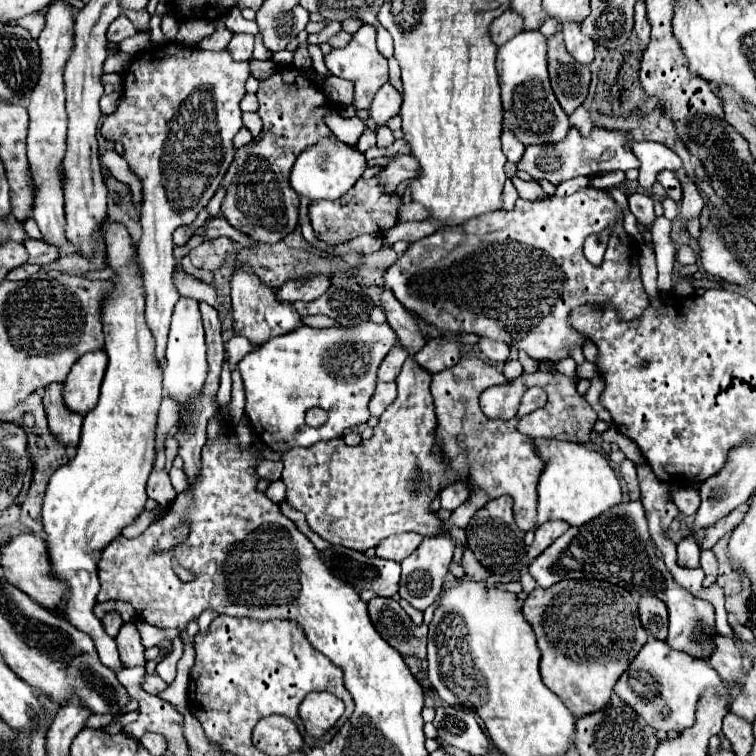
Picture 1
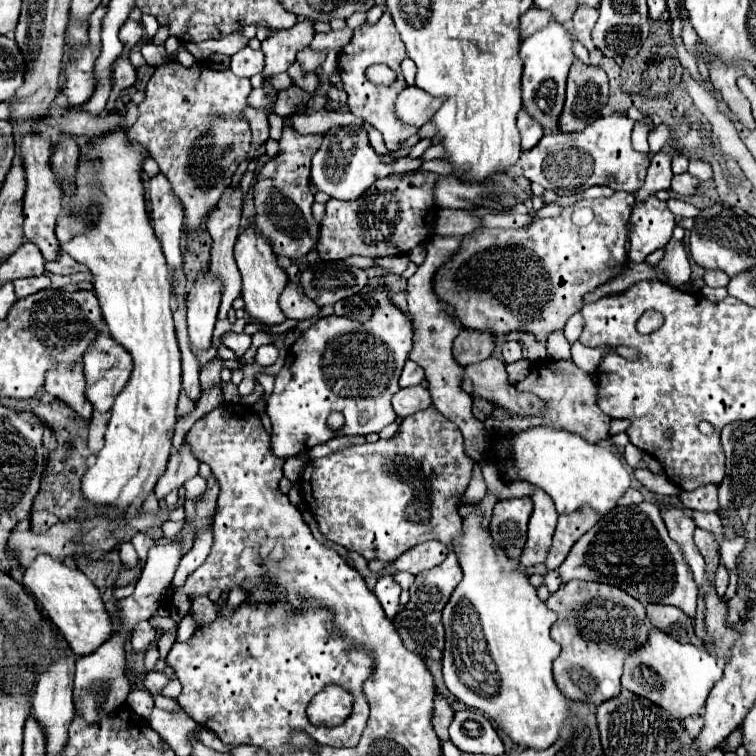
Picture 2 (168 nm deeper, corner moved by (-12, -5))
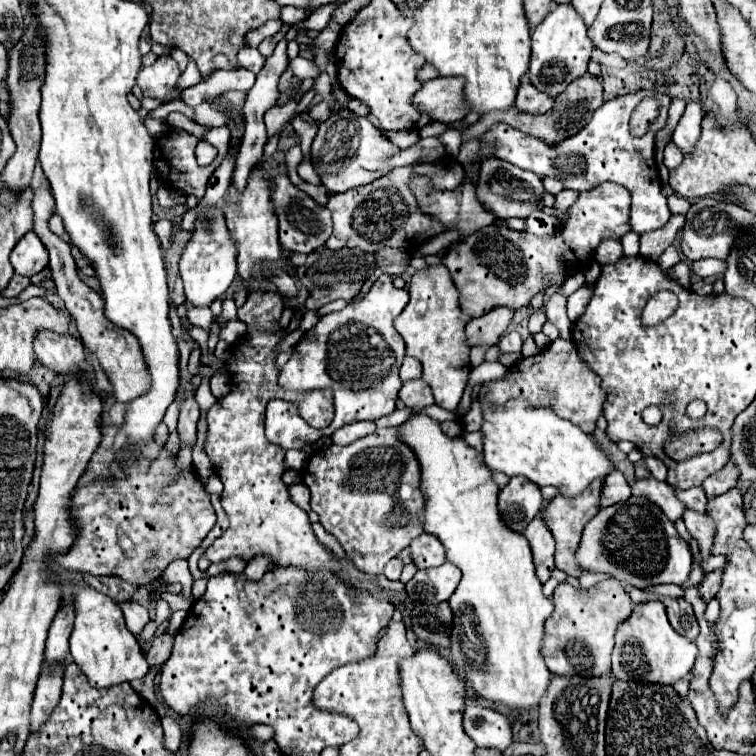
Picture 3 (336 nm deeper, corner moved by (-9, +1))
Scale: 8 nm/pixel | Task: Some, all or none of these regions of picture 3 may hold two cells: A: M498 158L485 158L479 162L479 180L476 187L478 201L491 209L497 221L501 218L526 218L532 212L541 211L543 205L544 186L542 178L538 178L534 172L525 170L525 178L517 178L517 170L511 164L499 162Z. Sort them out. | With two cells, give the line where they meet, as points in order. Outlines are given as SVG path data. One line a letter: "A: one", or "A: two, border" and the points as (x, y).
A: one

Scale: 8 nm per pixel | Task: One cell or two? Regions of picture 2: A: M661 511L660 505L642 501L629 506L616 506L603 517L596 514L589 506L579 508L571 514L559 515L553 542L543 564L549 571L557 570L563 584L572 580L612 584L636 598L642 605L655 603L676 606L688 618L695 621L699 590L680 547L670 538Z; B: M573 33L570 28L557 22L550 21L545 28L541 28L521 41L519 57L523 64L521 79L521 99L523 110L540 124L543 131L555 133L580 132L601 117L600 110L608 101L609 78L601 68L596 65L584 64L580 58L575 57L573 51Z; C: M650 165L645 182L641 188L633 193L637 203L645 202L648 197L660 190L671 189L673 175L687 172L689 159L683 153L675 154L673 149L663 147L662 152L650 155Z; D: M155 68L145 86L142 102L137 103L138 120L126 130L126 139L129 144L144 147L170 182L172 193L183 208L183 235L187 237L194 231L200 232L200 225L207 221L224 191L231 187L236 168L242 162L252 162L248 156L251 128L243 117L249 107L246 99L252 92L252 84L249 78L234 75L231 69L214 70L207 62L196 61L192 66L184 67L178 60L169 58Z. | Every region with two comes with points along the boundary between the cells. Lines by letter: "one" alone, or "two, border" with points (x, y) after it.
A: two, border (601, 517), (569, 549), (563, 562), (557, 569)
B: two, border (575, 57), (568, 68), (566, 76), (564, 103), (557, 122), (559, 130)
C: two, border (662, 152), (664, 151), (670, 157), (670, 168), (673, 174)
D: one

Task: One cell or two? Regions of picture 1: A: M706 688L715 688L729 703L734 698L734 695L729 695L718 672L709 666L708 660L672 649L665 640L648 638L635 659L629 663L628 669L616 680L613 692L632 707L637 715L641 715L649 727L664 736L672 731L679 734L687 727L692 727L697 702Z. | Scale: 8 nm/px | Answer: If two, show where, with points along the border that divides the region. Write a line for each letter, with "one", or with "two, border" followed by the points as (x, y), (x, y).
A: one

